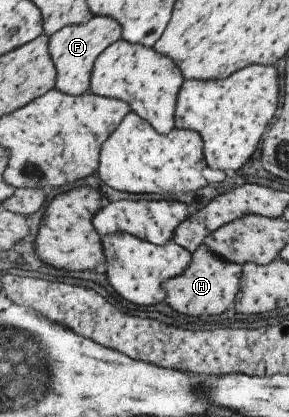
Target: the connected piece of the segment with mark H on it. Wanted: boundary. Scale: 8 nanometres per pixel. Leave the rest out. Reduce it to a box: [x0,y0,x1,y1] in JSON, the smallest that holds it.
[163,243,242,315]

